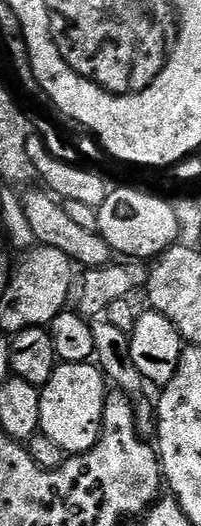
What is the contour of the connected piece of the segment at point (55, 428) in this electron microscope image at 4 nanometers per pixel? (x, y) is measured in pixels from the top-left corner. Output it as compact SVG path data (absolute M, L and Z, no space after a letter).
M85 361L55 365L52 379L40 389L41 436L52 439L66 455L88 451L98 442L102 430L107 392L106 374L97 364Z

